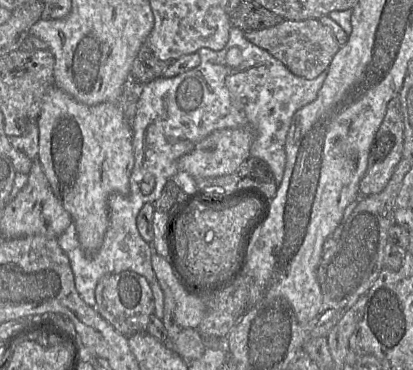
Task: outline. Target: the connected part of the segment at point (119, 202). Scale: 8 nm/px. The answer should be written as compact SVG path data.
M234 26L231 27L229 40L222 50L201 48L197 53L201 59L198 67L172 78L161 76L148 84L139 86L137 111L131 121L135 163L129 178L130 192L128 195L112 194L109 197L109 226L103 244L98 250L98 258L105 260L108 274L133 271L144 276L149 283L154 280L159 282L152 268L151 257L154 250L152 245L140 235L136 218L146 203L153 204L160 198L167 182L179 173L179 158L191 152L212 132L233 128L251 129L254 138L250 146L250 156L262 159L270 166L279 187L285 172L285 141L292 118L296 111L316 99L327 75L324 71L312 80L294 75L267 51L248 41L244 37L244 31Z

